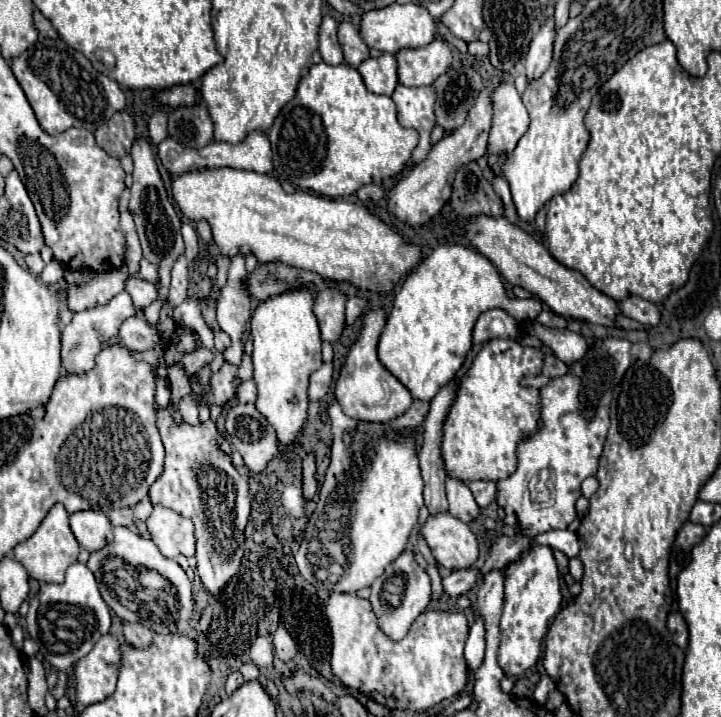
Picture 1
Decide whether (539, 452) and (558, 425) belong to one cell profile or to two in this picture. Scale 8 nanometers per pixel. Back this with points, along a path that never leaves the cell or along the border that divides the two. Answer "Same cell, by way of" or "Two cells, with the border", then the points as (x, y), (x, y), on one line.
Same cell, by way of (553, 439)

